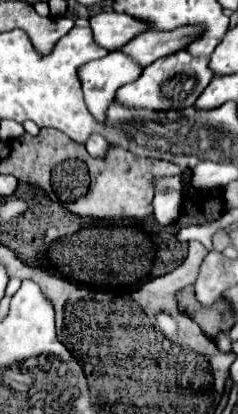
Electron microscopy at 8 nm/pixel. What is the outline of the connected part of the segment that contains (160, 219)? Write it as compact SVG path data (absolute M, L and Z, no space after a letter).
M157 190L153 200L153 220L159 226L169 226L177 216L177 204L181 200L181 192L177 190Z

